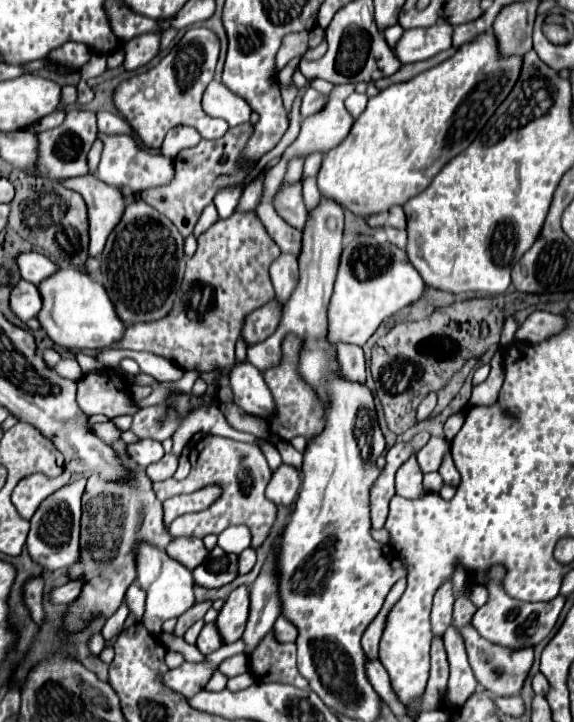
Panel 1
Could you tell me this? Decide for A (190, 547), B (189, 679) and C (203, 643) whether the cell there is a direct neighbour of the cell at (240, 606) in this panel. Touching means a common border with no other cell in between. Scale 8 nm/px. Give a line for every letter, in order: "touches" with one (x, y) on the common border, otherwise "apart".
A: apart
B: touches (232, 641)
C: touches (219, 632)

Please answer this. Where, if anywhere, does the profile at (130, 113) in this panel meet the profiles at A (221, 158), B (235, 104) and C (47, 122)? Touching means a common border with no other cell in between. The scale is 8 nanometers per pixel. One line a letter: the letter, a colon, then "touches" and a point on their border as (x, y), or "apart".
A: touches (216, 138)
B: touches (208, 113)
C: apart

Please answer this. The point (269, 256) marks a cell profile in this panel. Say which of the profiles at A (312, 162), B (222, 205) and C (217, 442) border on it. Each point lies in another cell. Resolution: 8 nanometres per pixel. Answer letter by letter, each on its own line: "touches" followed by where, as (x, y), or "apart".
A: apart
B: touches (226, 217)
C: apart

